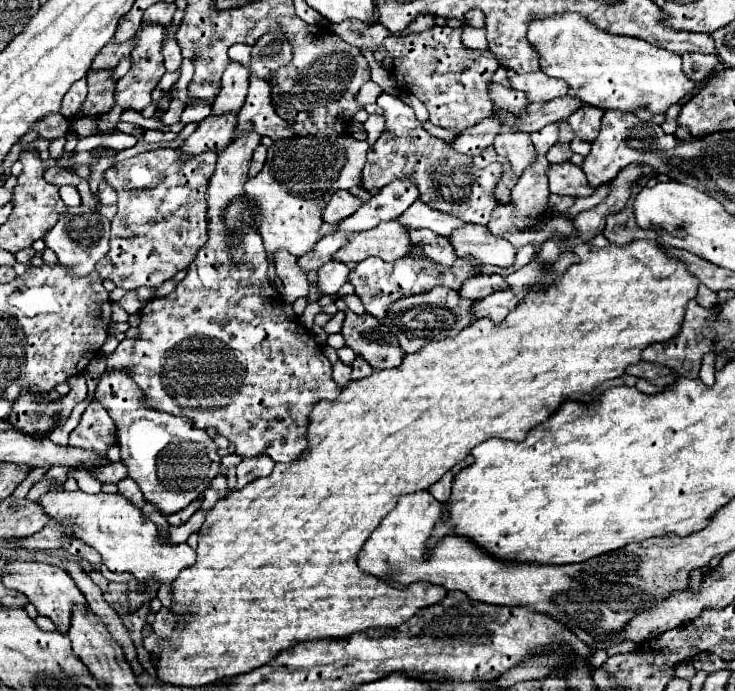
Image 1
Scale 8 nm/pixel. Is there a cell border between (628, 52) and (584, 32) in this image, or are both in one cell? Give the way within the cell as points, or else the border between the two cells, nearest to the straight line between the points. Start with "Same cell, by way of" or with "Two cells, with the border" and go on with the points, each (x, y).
Same cell, by way of (617, 50), (607, 43)

